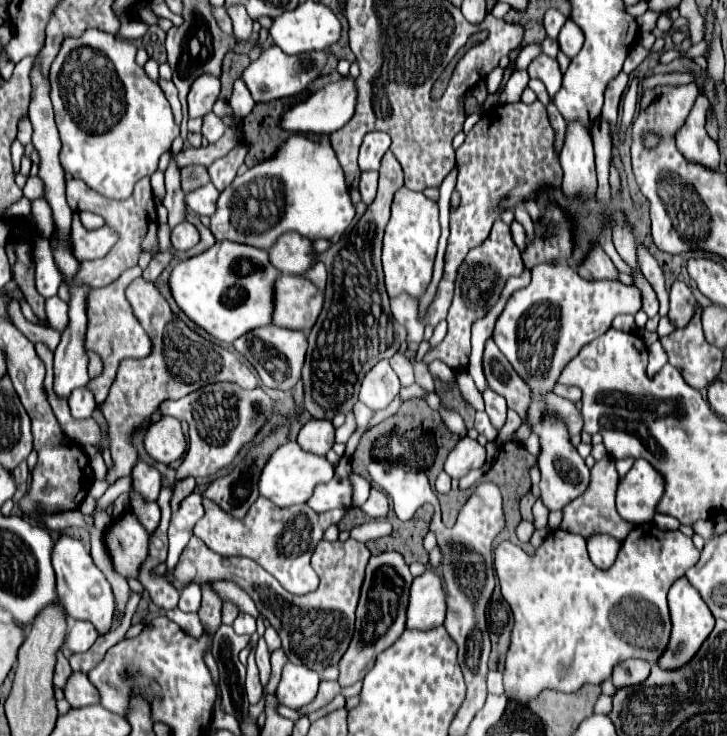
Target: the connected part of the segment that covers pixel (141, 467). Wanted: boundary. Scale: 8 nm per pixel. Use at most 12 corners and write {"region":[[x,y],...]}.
{"region":[[137,459],[131,489],[145,501],[157,501],[161,473]]}

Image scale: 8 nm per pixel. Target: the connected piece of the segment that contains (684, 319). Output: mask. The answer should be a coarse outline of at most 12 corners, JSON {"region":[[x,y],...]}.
{"region":[[689,285],[669,289],[669,321],[683,329],[697,311]]}

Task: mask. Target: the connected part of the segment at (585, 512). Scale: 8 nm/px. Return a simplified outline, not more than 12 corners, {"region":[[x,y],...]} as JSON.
{"region":[[615,459],[591,469],[587,491],[565,505],[561,529],[623,541],[635,527],[619,517]]}

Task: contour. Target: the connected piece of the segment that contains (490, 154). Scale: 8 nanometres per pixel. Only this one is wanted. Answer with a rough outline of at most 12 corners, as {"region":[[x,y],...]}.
{"region":[[543,103],[487,111],[457,149],[445,271],[447,315],[461,261],[501,211],[561,185]]}

